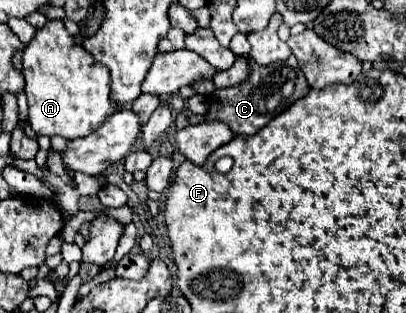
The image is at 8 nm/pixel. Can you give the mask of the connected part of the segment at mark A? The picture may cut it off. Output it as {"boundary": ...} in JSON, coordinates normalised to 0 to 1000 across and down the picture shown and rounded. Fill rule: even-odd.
{"boundary":[[[126,61],[111,73],[111,86],[91,93],[86,118],[71,131],[71,144],[57,163],[57,240],[62,240],[62,291],[71,316],[71,393],[86,425],[131,438],[150,431],[160,444],[190,444],[209,438],[254,399],[264,374],[283,355],[283,335],[268,316],[273,278],[268,278],[268,233],[264,214],[234,201],[234,188],[175,118],[145,61]]]}

